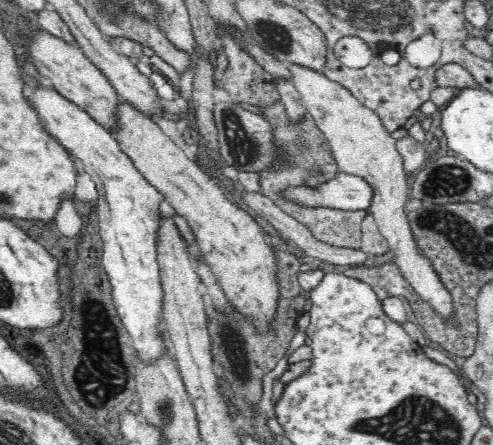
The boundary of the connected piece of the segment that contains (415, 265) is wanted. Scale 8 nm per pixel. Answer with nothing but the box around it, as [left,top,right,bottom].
[289,64,452,316]

